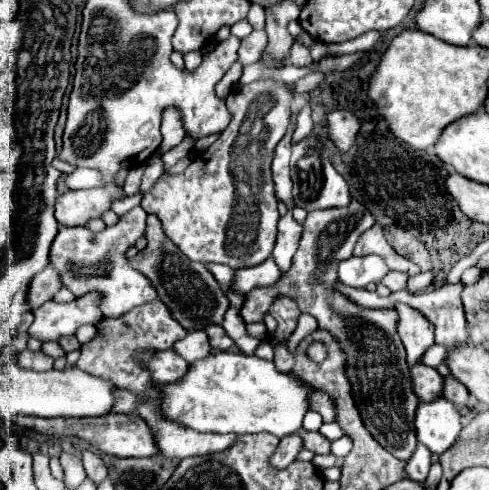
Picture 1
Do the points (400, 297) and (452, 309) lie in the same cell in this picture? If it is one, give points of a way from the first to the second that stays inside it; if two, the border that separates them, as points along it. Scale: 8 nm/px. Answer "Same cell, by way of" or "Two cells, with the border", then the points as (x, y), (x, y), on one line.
Same cell, by way of (428, 299), (436, 299)

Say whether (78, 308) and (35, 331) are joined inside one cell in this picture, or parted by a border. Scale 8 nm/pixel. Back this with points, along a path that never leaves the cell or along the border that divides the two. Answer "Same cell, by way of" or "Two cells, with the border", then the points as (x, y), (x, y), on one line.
Same cell, by way of (55, 314)

